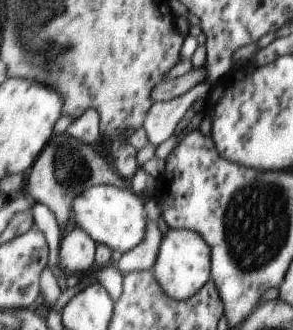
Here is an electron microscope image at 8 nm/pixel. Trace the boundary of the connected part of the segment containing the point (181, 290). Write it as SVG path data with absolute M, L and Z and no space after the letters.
M171 229L164 233L158 259L156 259L153 270L160 287L164 288L166 295L172 296L172 299L187 300L212 277L212 248L204 241L204 236L200 232L188 229Z

